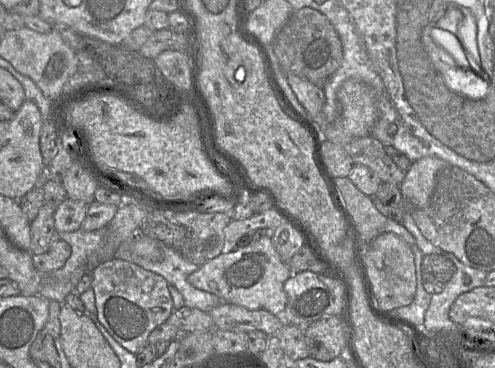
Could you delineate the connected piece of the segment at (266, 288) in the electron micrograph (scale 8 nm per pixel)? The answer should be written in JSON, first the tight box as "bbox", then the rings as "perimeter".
{"bbox":[187,236,291,316],"perimeter":[[[261,236],[246,246],[222,252],[191,273],[187,280],[193,287],[216,295],[222,303],[282,316],[287,303],[284,284],[291,276],[288,262],[280,258],[271,237]]]}

